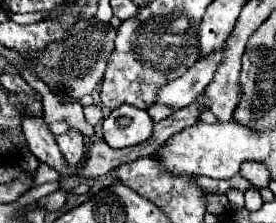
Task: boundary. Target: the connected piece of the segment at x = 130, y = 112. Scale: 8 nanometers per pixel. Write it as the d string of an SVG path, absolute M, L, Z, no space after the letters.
M120 105L104 119L104 141L112 149L122 149L130 145L144 143L152 135L154 121L146 109L134 105Z

